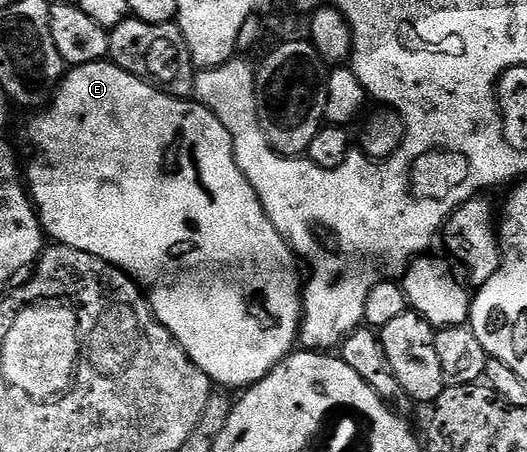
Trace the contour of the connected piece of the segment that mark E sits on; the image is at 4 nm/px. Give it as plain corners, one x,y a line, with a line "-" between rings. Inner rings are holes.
107,59
74,66
64,76
59,88
54,90
46,108
39,112
43,111
32,119
27,129
31,158
25,161
25,184
31,194
31,204
39,214
39,222
43,224
44,234
52,242
99,257
132,277
149,294
151,308
161,324
175,336
191,362
216,386
227,391
242,391
269,375
273,367
292,353
300,340
305,281
302,276
299,278
301,265
295,253
285,243
277,227
273,227
265,207
261,207
257,191
253,191
249,179
245,179
237,165
233,139
229,139
229,131
225,131
221,119
198,101
162,93

